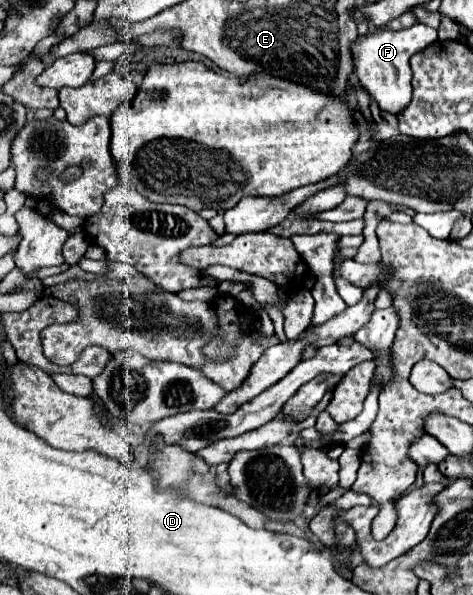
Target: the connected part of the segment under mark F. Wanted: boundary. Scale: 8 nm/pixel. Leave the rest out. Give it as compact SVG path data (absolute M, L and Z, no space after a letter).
M416 23L410 29L402 29L402 31L392 31L390 27L376 27L374 31L358 37L350 45L354 73L358 75L362 87L376 99L382 111L400 113L406 107L406 103L412 97L412 85L410 85L412 71L408 61L416 51L422 51L436 39L438 39L436 29L424 23Z

